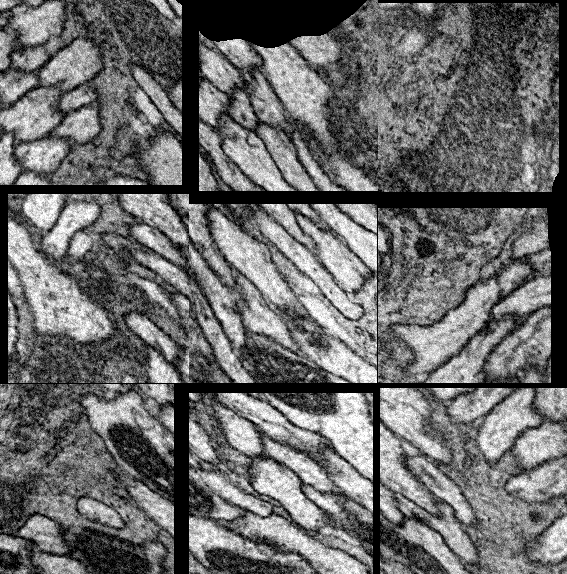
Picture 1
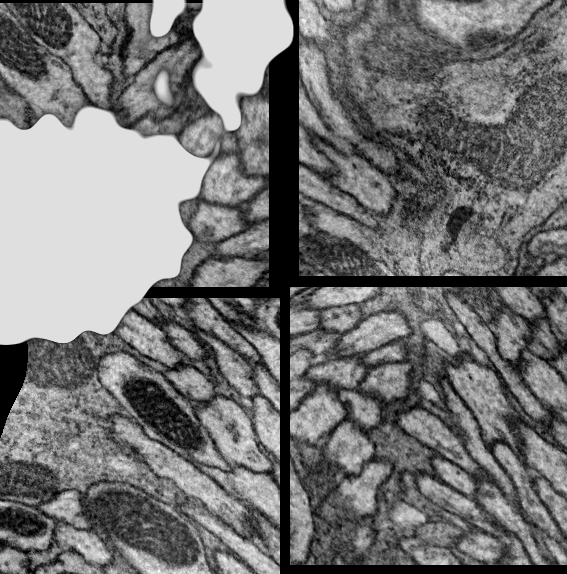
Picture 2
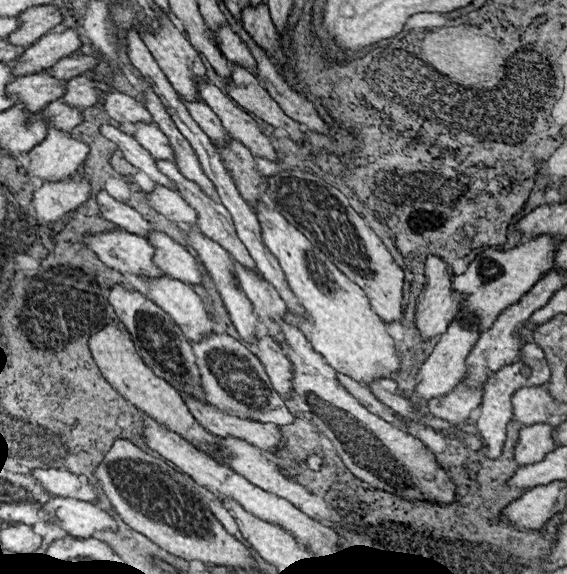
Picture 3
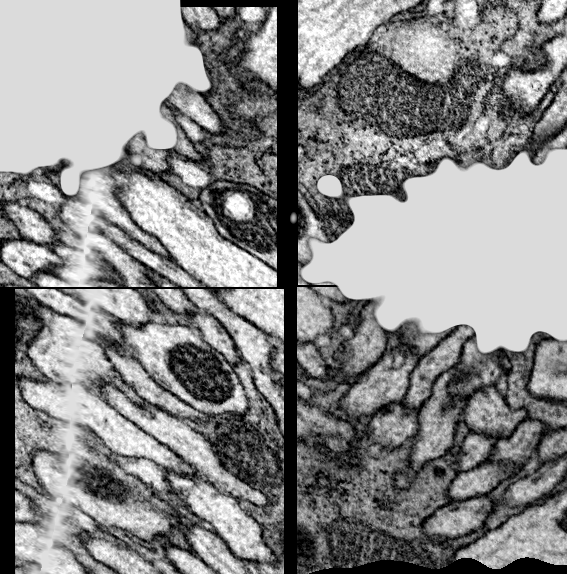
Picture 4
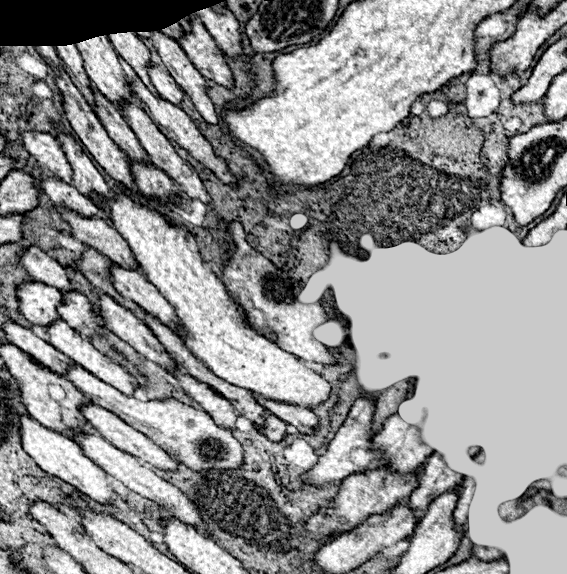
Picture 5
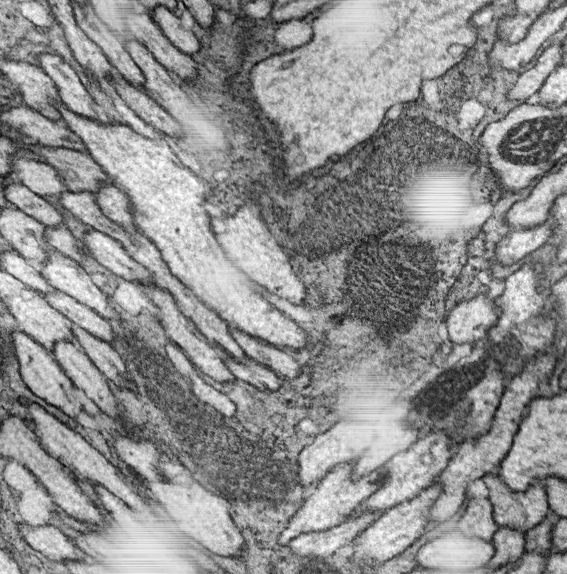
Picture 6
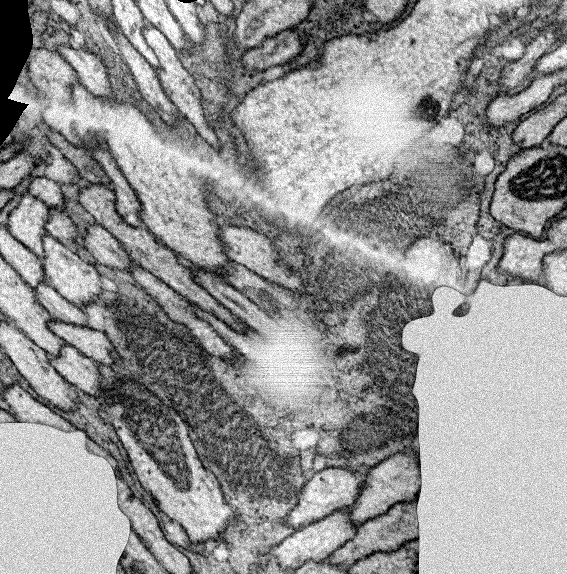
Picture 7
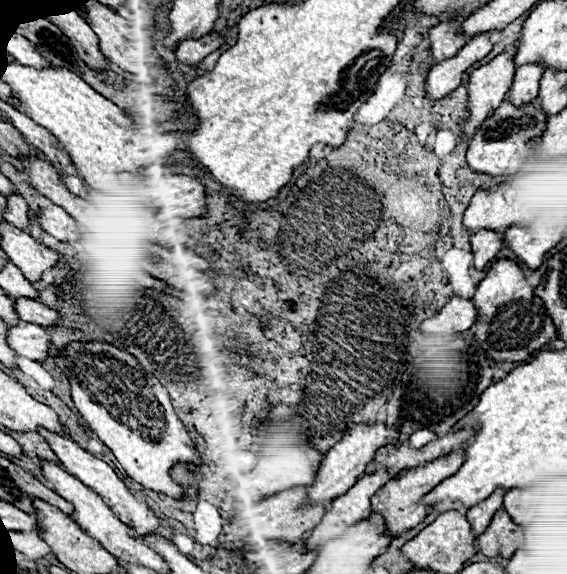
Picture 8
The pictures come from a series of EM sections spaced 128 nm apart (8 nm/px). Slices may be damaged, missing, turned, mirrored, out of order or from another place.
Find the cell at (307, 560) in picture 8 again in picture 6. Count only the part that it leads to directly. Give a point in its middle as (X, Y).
(307, 546)

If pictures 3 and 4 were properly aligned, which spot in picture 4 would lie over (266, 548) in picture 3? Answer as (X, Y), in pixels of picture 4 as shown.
(232, 545)

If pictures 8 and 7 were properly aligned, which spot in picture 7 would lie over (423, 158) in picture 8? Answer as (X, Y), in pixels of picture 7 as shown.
(447, 213)

